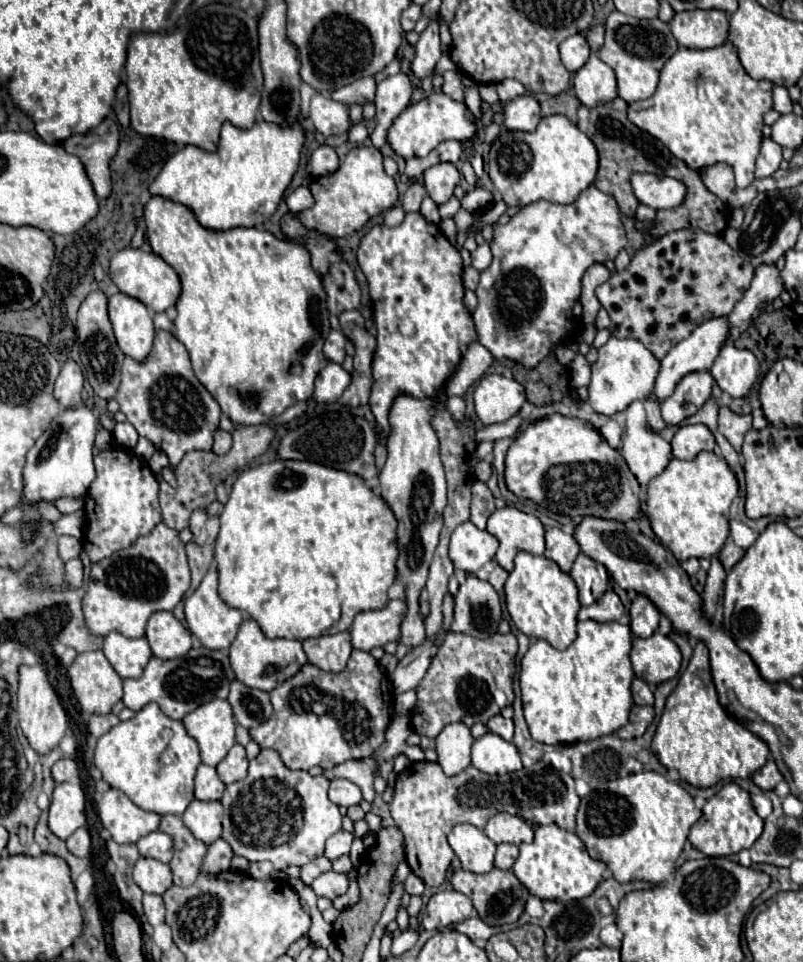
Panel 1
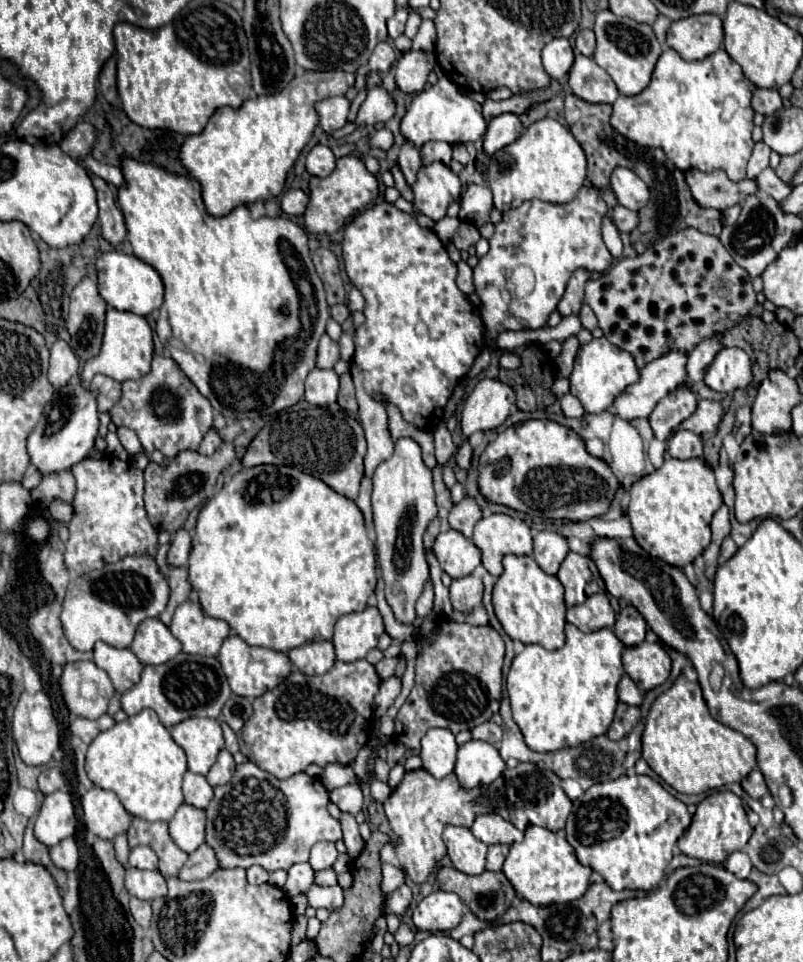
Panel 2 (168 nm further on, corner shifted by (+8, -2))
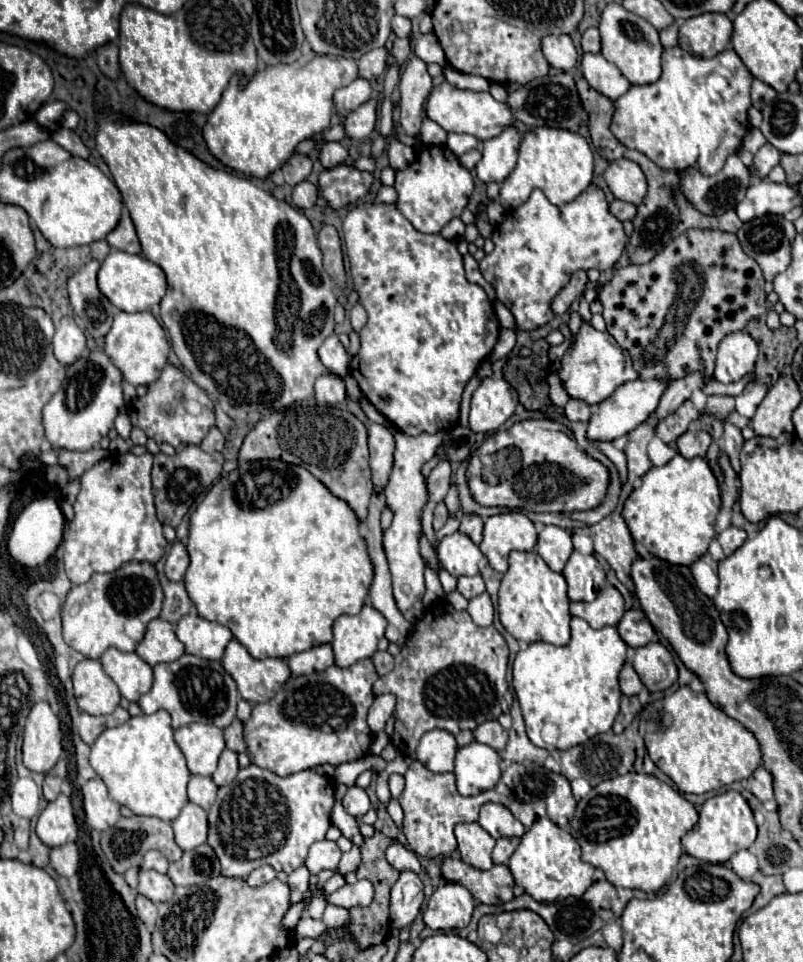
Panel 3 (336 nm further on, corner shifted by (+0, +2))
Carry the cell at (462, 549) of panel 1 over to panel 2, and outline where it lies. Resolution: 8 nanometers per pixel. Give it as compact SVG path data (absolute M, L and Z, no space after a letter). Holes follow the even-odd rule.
M449 529L449 531L441 533L435 539L433 553L435 553L441 569L451 579L459 579L459 577L471 575L473 569L481 563L481 553L473 545L473 541L465 539L455 529Z

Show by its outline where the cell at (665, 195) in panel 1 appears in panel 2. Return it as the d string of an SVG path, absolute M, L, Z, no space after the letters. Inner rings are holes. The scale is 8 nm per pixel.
M625 167L613 169L611 191L613 191L619 205L633 209L633 211L639 211L649 201L647 185L631 169L625 169Z

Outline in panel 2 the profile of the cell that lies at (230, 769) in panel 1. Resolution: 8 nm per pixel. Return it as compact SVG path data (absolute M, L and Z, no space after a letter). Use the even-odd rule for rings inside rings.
M221 749L219 751L219 757L215 761L215 765L211 767L211 771L207 773L207 781L211 787L217 787L217 785L225 785L235 773L235 761L231 757L229 751Z

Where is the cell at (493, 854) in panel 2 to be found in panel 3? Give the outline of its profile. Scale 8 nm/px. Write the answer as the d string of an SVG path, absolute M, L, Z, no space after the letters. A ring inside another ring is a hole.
M513 837L513 839L497 839L497 845L493 849L493 863L507 865L509 863L509 857L517 849L517 845L519 845L519 839L517 837Z

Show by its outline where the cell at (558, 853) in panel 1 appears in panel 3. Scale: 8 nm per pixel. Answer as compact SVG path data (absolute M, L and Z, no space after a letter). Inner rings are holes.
M539 817L531 829L521 837L521 845L515 849L509 859L509 869L515 877L515 883L525 889L535 901L561 901L567 897L579 897L593 883L595 867L581 861L581 847L571 833L557 827L551 819Z

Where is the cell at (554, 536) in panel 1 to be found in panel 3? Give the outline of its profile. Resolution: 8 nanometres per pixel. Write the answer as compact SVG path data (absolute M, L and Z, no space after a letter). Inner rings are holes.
M547 525L539 533L537 551L543 557L543 561L549 565L549 569L553 569L555 573L561 573L561 569L565 567L571 551L573 551L571 533L567 533L565 529L561 529L557 525Z

